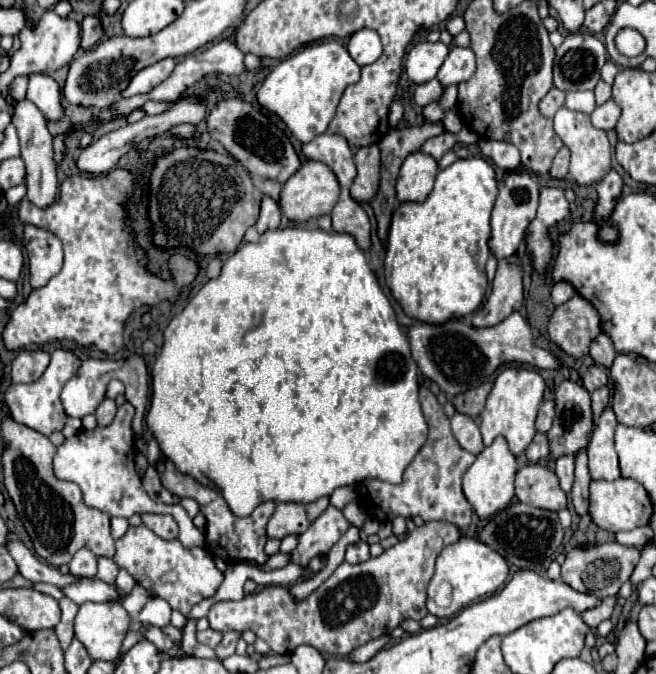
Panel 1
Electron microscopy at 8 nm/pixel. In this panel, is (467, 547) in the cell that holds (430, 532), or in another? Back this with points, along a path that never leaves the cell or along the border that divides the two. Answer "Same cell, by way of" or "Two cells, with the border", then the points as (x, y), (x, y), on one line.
Two cells, with the border (428, 612), (426, 590), (429, 586), (429, 581), (431, 581), (435, 574), (436, 560), (445, 547), (457, 543), (466, 534)

